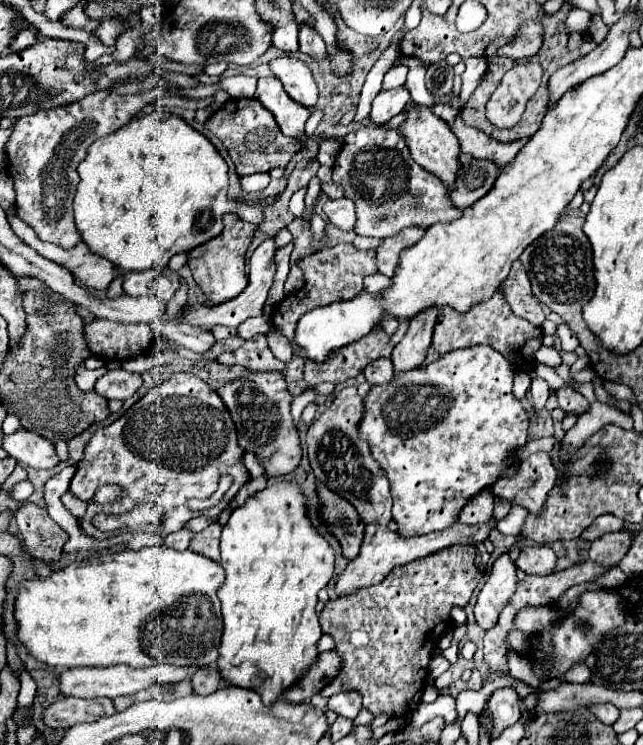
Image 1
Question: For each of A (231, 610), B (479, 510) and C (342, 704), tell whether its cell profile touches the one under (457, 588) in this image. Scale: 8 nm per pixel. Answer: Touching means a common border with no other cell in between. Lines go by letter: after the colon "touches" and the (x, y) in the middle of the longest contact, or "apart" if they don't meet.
A: touches (320, 625)
B: apart
C: touches (346, 690)

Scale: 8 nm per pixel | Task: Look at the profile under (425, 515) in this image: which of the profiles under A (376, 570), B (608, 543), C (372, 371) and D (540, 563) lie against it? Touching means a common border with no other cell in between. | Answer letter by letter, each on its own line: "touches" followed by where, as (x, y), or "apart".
A: touches (426, 532)
B: apart
C: touches (384, 383)
D: apart

